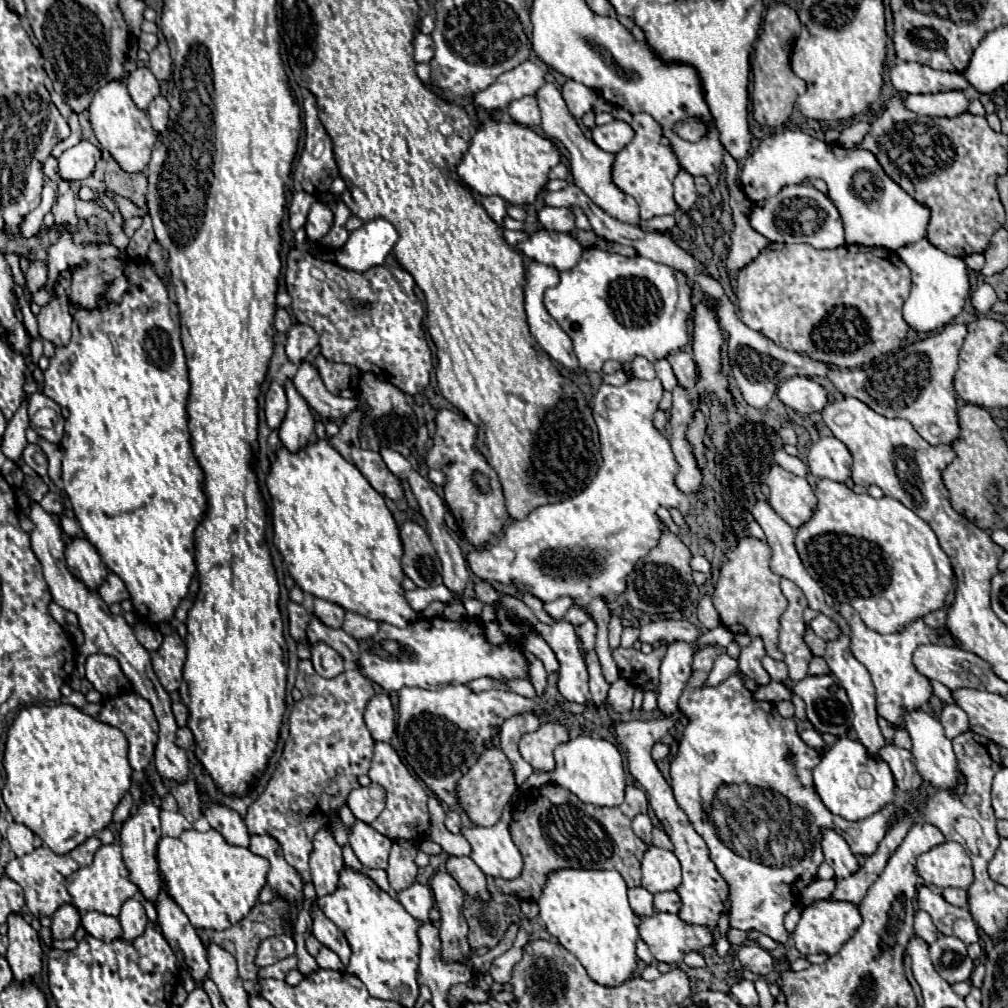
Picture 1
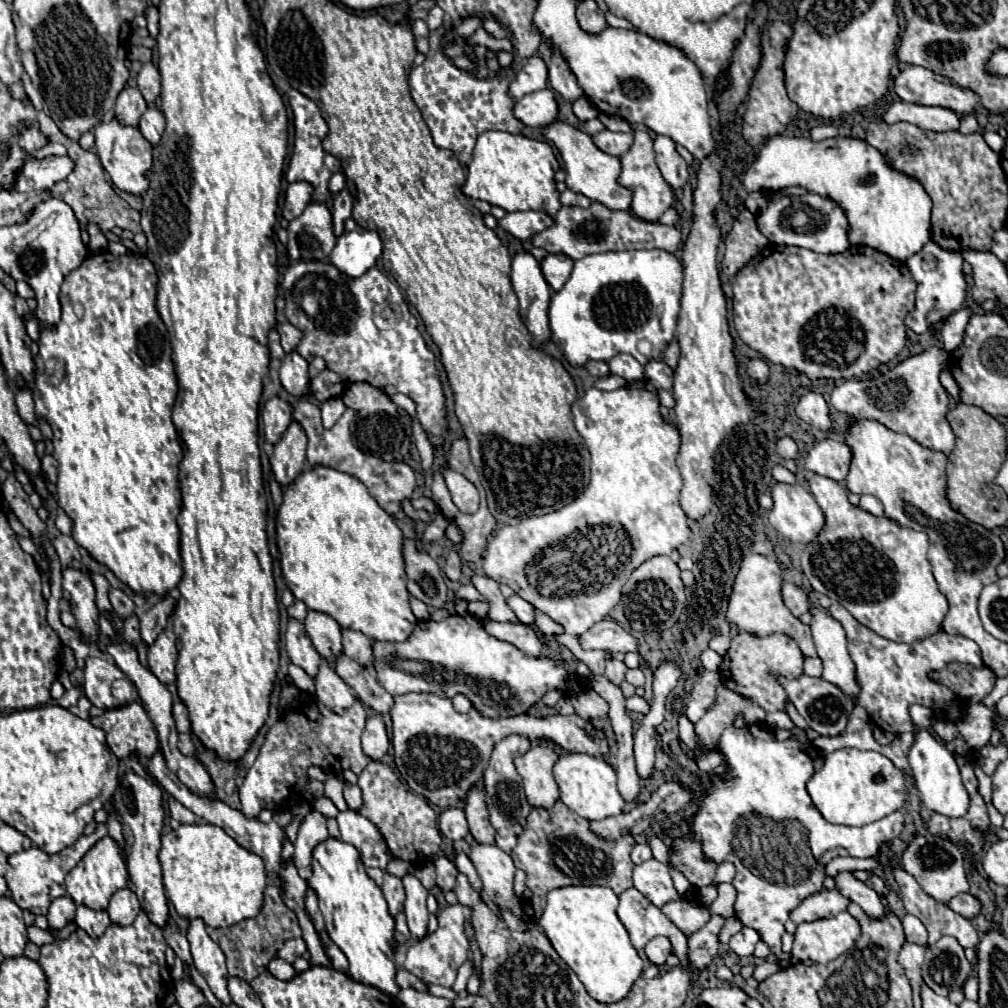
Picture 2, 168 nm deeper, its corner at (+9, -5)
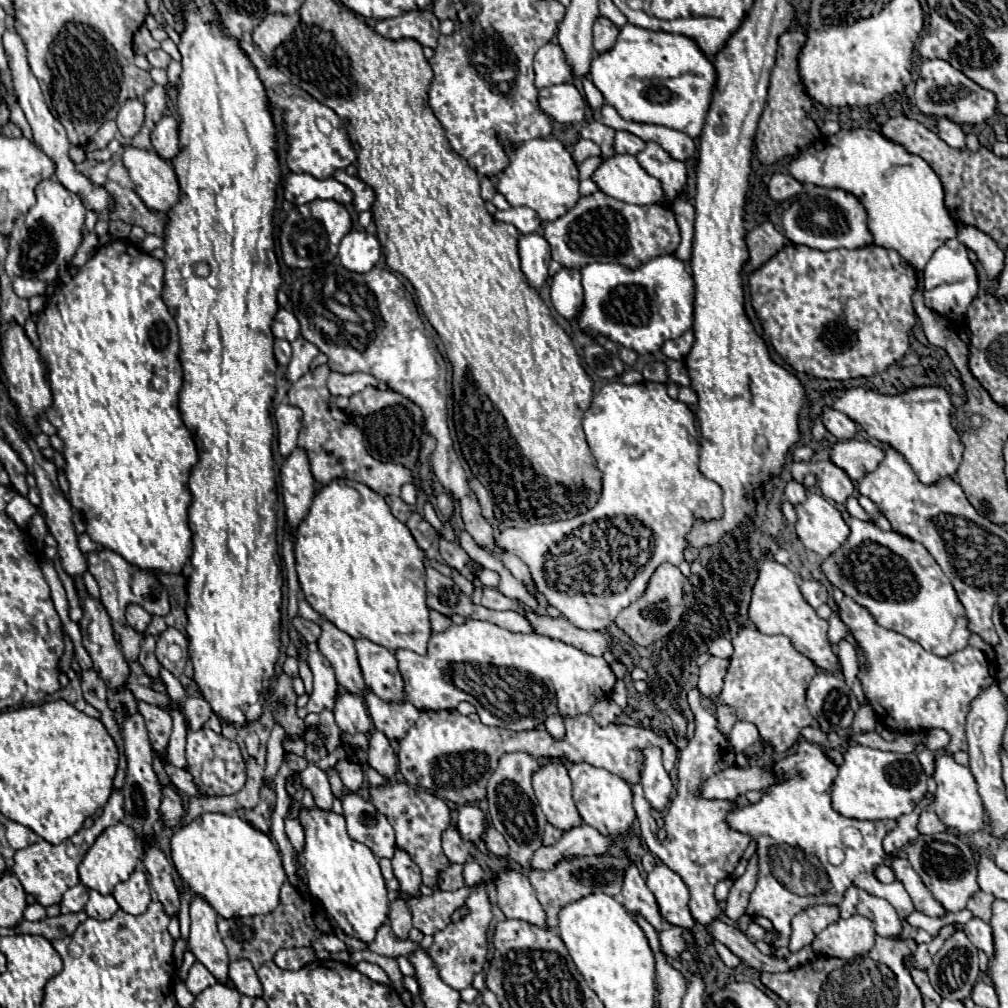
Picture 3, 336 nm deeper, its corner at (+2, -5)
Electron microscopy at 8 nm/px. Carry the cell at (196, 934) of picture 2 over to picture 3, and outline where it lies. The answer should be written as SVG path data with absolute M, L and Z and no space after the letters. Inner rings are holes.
M194 894L190 902L190 936L188 944L196 960L200 960L218 982L228 980L228 954L216 930L216 910L200 896Z

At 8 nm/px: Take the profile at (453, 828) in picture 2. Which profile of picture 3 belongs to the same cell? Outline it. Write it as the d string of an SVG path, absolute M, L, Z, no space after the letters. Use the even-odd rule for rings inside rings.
M466 804L458 810L458 830L464 840L478 842L486 830L486 816L478 806Z

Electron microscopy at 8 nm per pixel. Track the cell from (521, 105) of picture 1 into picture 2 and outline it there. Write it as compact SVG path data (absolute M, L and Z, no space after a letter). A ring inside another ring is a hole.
M539 90L523 96L513 104L513 116L529 128L539 128L557 120L555 94L551 90Z

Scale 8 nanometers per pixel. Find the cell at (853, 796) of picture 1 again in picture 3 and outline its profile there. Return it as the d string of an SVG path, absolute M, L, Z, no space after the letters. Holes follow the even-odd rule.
M850 746L844 764L832 786L832 806L836 812L858 820L882 820L910 814L926 794L926 774L916 754L882 752L868 746Z

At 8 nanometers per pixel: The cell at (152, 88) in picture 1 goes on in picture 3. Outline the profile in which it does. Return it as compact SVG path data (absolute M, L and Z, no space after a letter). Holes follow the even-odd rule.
M126 100L126 104L118 112L118 130L120 134L130 140L144 122L144 104L140 100Z

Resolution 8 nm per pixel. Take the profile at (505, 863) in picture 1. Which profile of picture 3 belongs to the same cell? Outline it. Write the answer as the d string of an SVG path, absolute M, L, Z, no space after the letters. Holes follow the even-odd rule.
M502 868L496 880L496 892L498 892L498 906L506 918L516 918L530 922L538 928L548 928L546 912L538 902L536 892L530 886L526 874L518 870L504 872Z

